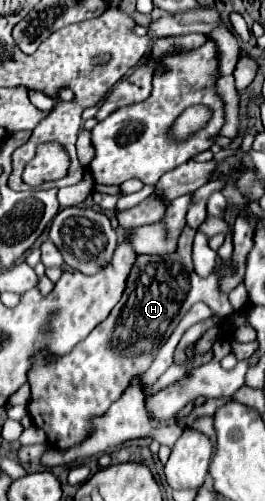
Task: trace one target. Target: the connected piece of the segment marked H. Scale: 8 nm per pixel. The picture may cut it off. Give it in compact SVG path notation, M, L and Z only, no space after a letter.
M186 226L180 234L178 250L174 254L168 254L168 256L140 254L136 264L132 266L132 272L128 276L126 290L124 290L120 302L114 306L114 310L110 312L110 316L104 322L100 322L82 342L78 342L78 346L74 346L74 350L70 354L58 356L58 360L54 364L44 364L44 356L48 352L42 352L36 358L32 370L28 372L28 382L32 386L28 412L34 420L34 424L46 432L50 446L70 448L70 446L78 444L86 436L90 418L104 414L110 408L110 404L114 402L114 398L118 400L122 396L130 378L140 376L150 368L158 348L168 340L168 336L172 334L172 330L182 320L182 316L190 310L192 304L204 302L216 312L226 310L228 298L224 294L220 294L216 276L202 278L194 272L194 264L192 264L194 234L196 234L196 230Z

